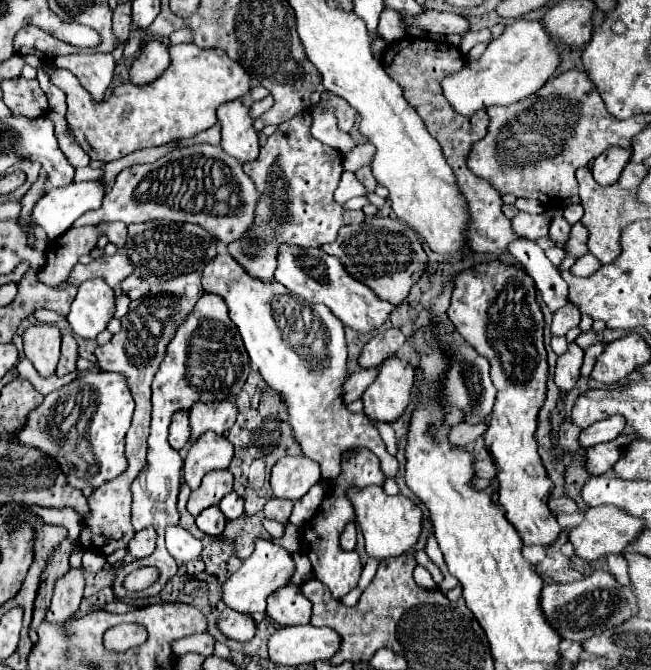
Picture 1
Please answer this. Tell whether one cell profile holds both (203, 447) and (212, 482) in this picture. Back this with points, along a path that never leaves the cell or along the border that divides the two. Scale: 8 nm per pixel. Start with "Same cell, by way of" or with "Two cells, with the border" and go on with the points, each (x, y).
Two cells, with the border (192, 490), (197, 489), (197, 487), (199, 487), (201, 481), (203, 480), (203, 477), (207, 473), (213, 472), (217, 469), (228, 468)

